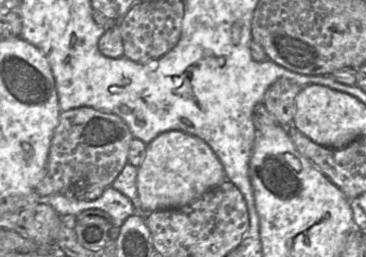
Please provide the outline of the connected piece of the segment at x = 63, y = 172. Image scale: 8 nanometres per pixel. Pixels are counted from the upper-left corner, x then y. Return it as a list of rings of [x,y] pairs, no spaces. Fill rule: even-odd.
[[[82,106],[61,111],[51,141],[46,172],[35,191],[42,198],[75,194],[84,188],[108,188],[128,163],[133,135],[116,114]]]

